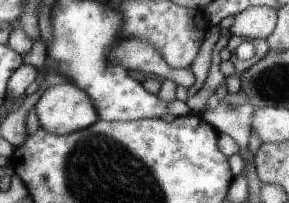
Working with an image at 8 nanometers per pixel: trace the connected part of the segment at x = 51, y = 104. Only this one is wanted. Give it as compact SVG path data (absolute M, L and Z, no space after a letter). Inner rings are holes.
M62 80L47 88L34 107L40 127L58 136L84 130L100 119L87 92Z

